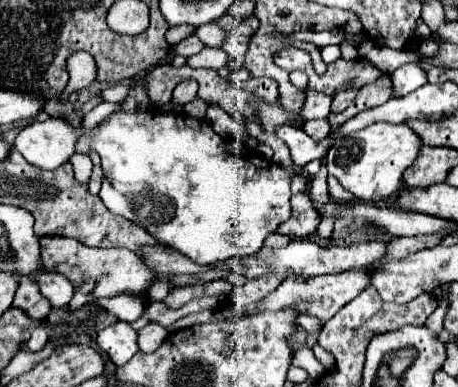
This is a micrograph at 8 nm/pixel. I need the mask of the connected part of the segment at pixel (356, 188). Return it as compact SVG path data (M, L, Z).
M375 122L349 138L339 140L339 144L333 144L331 152L327 154L327 170L353 196L379 202L387 196L393 196L401 188L403 172L419 156L421 146L421 138L407 124Z

